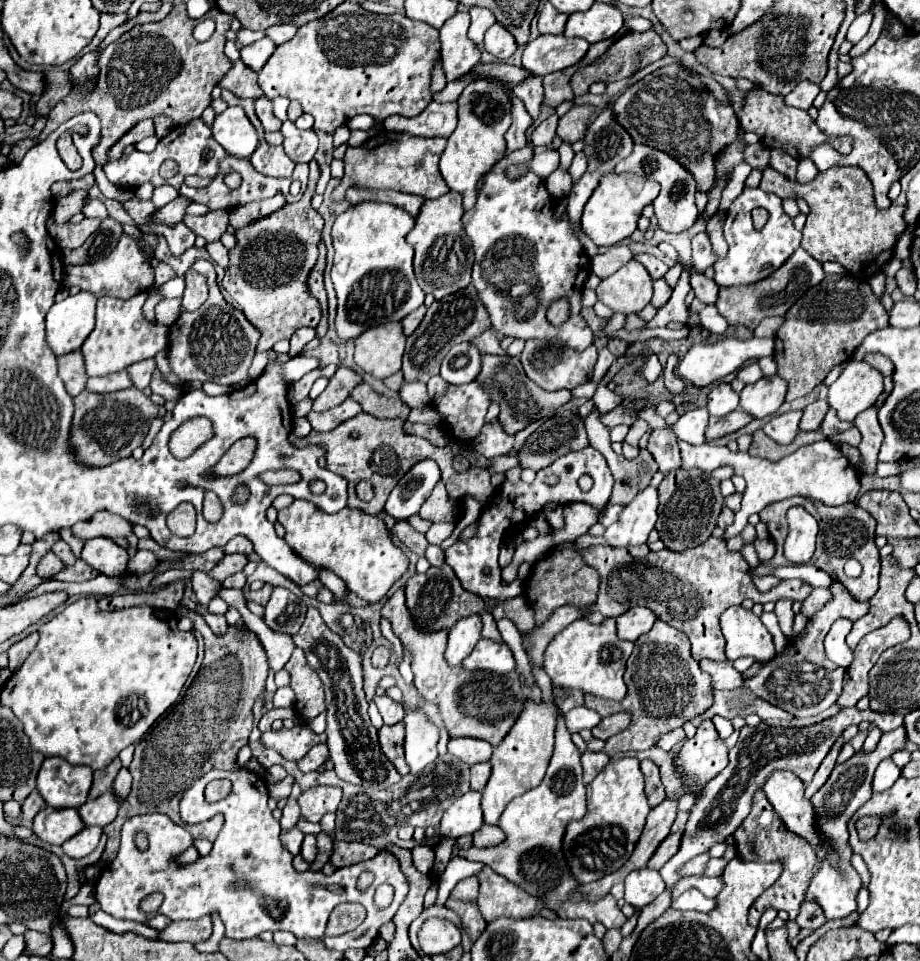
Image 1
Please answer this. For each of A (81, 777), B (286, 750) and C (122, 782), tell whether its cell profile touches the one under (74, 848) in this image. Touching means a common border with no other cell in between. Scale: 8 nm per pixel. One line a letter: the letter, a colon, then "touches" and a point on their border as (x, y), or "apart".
A: apart
B: apart
C: apart

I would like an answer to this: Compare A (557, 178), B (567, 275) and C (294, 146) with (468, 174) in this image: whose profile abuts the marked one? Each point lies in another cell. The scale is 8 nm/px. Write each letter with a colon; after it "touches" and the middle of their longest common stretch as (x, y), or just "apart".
A: apart
B: touches (475, 202)
C: apart

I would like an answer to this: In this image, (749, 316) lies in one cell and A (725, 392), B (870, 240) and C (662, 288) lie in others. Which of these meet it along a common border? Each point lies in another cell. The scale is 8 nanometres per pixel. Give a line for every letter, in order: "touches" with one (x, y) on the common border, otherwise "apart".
A: apart
B: touches (811, 255)
C: apart

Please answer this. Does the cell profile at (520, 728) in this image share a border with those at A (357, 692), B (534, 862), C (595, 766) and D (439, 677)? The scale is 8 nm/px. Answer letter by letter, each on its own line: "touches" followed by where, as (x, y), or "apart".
A: apart
B: touches (543, 776)
C: apart
D: touches (513, 722)

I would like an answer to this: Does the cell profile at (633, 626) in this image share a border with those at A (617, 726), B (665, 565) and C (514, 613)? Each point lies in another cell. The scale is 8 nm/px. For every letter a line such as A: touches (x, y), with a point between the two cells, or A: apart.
A: apart
B: touches (640, 606)
C: apart

